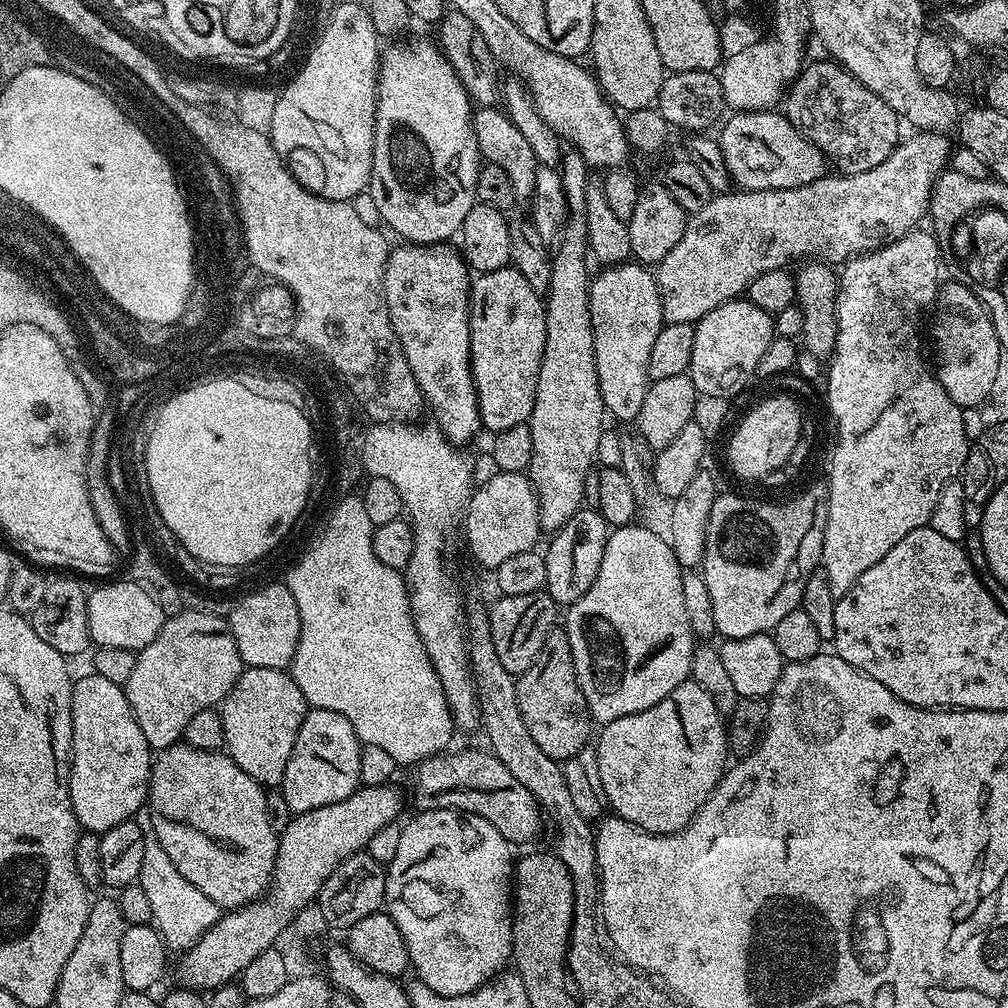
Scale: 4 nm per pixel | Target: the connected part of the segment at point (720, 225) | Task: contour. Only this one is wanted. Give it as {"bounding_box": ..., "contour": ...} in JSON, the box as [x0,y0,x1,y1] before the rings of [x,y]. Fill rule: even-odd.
{"bounding_box":[654,131,950,325],"contour":[[[917,131],[912,135],[916,136],[910,137],[909,140],[908,137],[901,139],[895,150],[890,154],[890,158],[886,158],[886,162],[874,166],[874,170],[870,170],[866,174],[850,174],[849,176],[826,174],[806,186],[798,186],[790,190],[758,190],[757,192],[729,190],[723,194],[713,195],[712,200],[706,202],[706,206],[702,206],[702,210],[689,215],[688,225],[682,234],[682,239],[678,241],[678,246],[674,246],[674,250],[670,250],[670,254],[666,254],[666,258],[662,258],[662,262],[655,265],[654,275],[662,298],[665,321],[669,324],[695,325],[697,320],[701,320],[706,314],[710,314],[710,310],[714,310],[726,301],[737,299],[741,294],[747,293],[750,282],[754,282],[754,278],[758,278],[758,274],[775,268],[788,268],[791,265],[791,260],[796,260],[795,262],[819,260],[826,264],[840,266],[859,253],[873,252],[875,248],[882,247],[889,240],[897,240],[906,235],[907,232],[913,231],[919,225],[916,223],[928,216],[928,203],[932,197],[932,188],[936,185],[936,179],[939,178],[941,172],[945,171],[950,164],[950,147],[948,148],[949,137],[942,132]]]}

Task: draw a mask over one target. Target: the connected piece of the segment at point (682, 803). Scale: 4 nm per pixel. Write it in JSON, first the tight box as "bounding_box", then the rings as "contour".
{"bounding_box":[594,682,730,836],"contour":[[[693,682],[682,683],[670,690],[670,694],[666,694],[658,706],[618,718],[603,725],[599,732],[594,747],[598,758],[600,792],[607,807],[609,804],[611,811],[621,816],[627,824],[633,824],[635,828],[654,836],[673,836],[692,823],[700,807],[719,786],[730,764],[725,717],[721,716],[718,706],[714,706],[714,698],[710,698],[702,686]]]}

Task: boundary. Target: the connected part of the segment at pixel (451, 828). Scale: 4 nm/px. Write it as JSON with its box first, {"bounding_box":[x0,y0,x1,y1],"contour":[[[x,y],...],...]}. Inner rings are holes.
{"bounding_box":[384,808,514,996],"contour":[[[455,808],[420,812],[409,824],[403,825],[398,851],[394,853],[392,861],[386,865],[384,908],[388,916],[394,920],[394,926],[402,930],[402,938],[406,942],[408,951],[408,962],[415,979],[426,982],[430,990],[443,996],[470,994],[481,988],[483,984],[487,984],[497,974],[503,973],[506,968],[504,963],[512,960],[512,921],[514,919],[514,855],[512,856],[512,852],[514,852],[513,845],[509,844],[506,838],[502,838],[502,834],[498,834],[498,830],[490,826],[490,822],[465,812],[457,812]]]}

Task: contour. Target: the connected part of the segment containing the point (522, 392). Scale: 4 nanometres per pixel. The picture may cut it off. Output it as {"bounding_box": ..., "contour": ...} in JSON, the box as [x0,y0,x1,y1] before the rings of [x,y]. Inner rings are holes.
{"bounding_box":[468,266,546,434],"contour":[[[515,266],[499,268],[493,272],[479,273],[472,280],[472,291],[470,293],[470,307],[468,310],[468,321],[470,322],[470,354],[472,355],[472,381],[476,387],[476,397],[478,398],[478,410],[480,411],[480,423],[485,429],[489,428],[489,433],[495,434],[502,430],[510,430],[510,426],[527,424],[534,410],[534,398],[536,397],[536,387],[538,386],[538,374],[542,366],[542,358],[546,350],[546,314],[544,309],[545,301],[536,293],[536,288],[519,272]]]}

